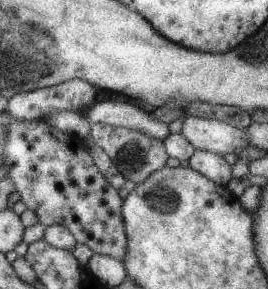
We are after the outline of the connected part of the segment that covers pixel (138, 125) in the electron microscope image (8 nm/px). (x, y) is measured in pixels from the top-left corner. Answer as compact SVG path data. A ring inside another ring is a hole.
M95 101L92 106L88 106L81 113L84 114L84 118L89 121L90 125L103 123L122 126L130 128L130 130L138 130L142 134L148 134L148 136L162 141L169 134L168 126L164 122L158 122L156 118L150 116L150 113L144 112L140 107L128 104L128 102Z

